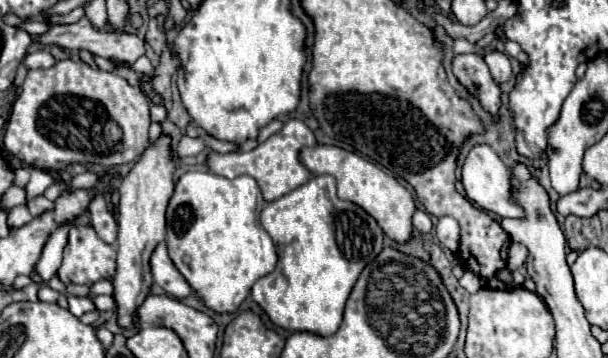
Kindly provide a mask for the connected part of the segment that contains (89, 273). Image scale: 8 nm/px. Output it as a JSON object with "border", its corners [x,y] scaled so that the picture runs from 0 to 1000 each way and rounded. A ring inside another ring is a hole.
{"border":[[[128,626],[113,645],[104,726],[94,768],[107,793],[150,799],[160,782],[186,777],[189,693],[173,682],[148,626]]]}

